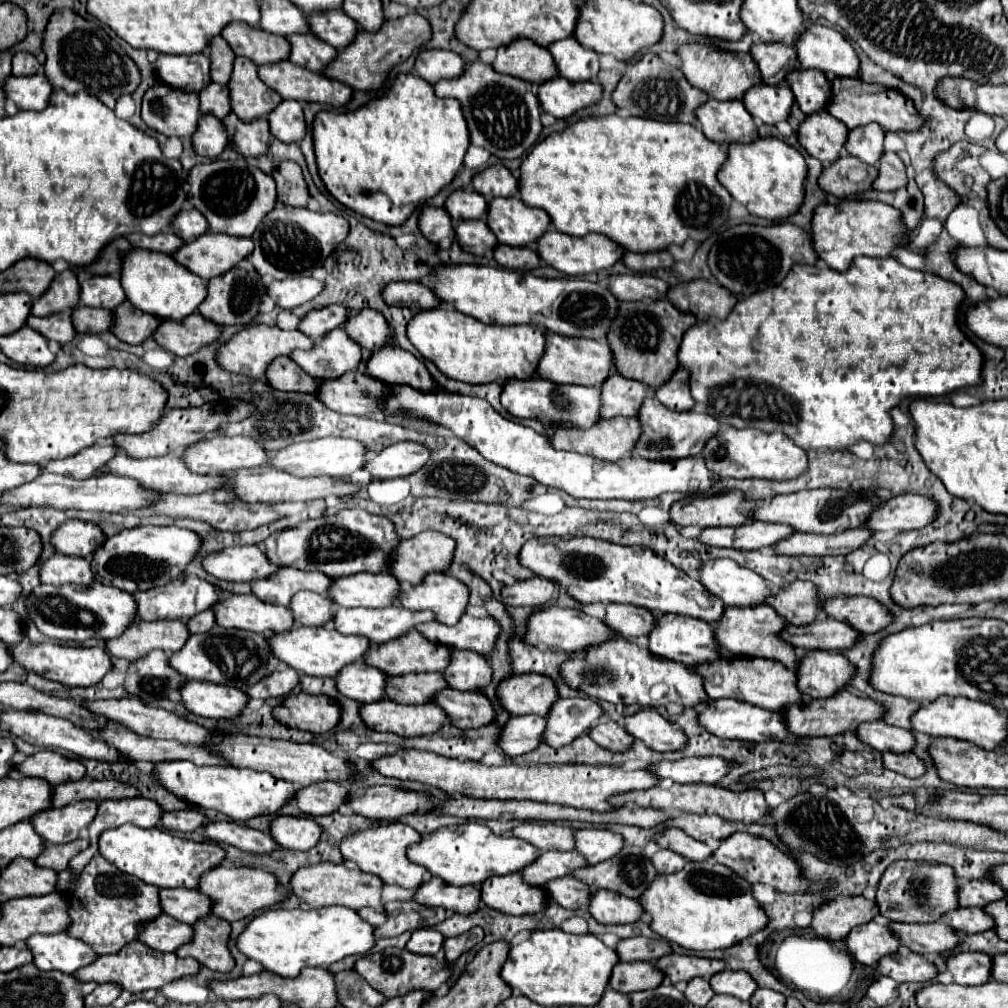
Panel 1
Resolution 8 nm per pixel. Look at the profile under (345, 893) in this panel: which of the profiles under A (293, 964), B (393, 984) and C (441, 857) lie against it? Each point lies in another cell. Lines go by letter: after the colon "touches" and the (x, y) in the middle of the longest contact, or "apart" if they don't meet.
A: touches (333, 905)
B: apart
C: apart

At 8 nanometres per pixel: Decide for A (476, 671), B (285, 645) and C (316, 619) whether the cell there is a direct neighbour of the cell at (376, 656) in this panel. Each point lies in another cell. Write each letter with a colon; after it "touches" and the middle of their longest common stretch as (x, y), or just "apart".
A: touches (449, 659)
B: touches (364, 652)
C: apart

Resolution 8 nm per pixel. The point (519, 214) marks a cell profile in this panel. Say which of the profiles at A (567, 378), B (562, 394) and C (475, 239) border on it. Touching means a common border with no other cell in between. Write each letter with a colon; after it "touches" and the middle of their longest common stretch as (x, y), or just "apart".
A: apart
B: apart
C: touches (490, 231)

